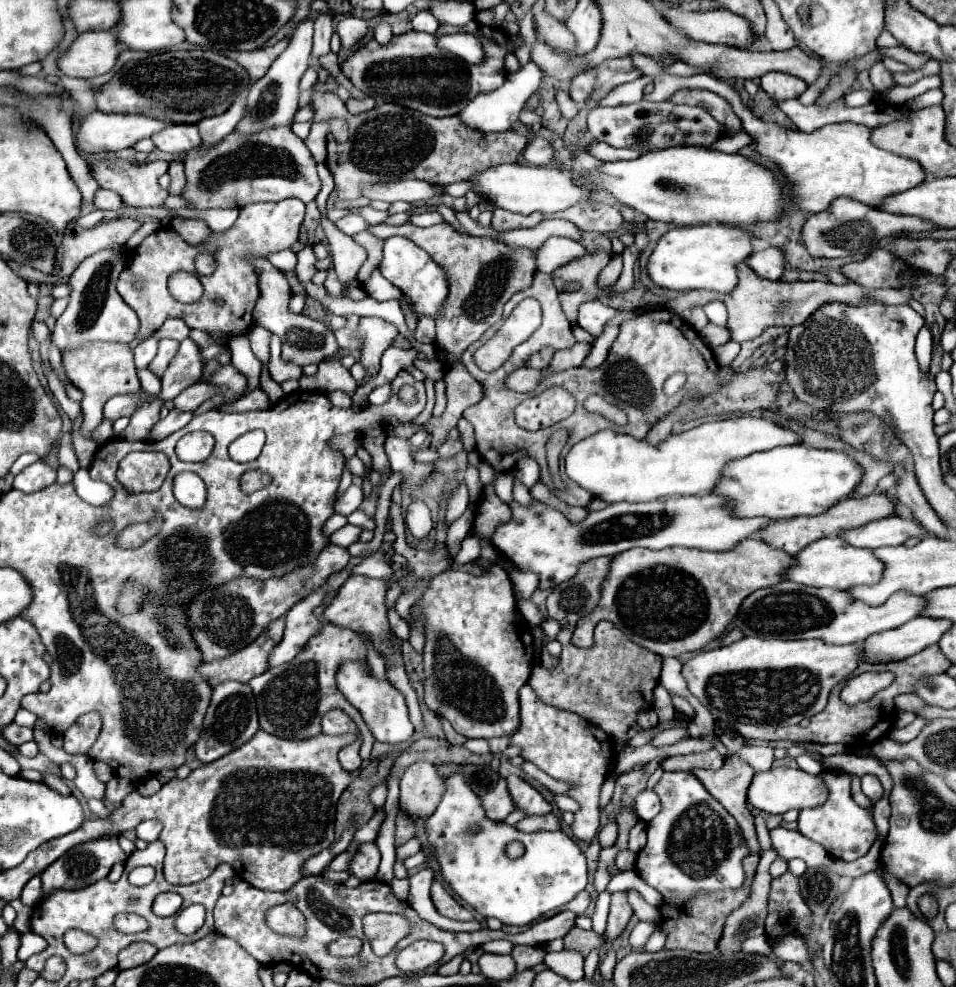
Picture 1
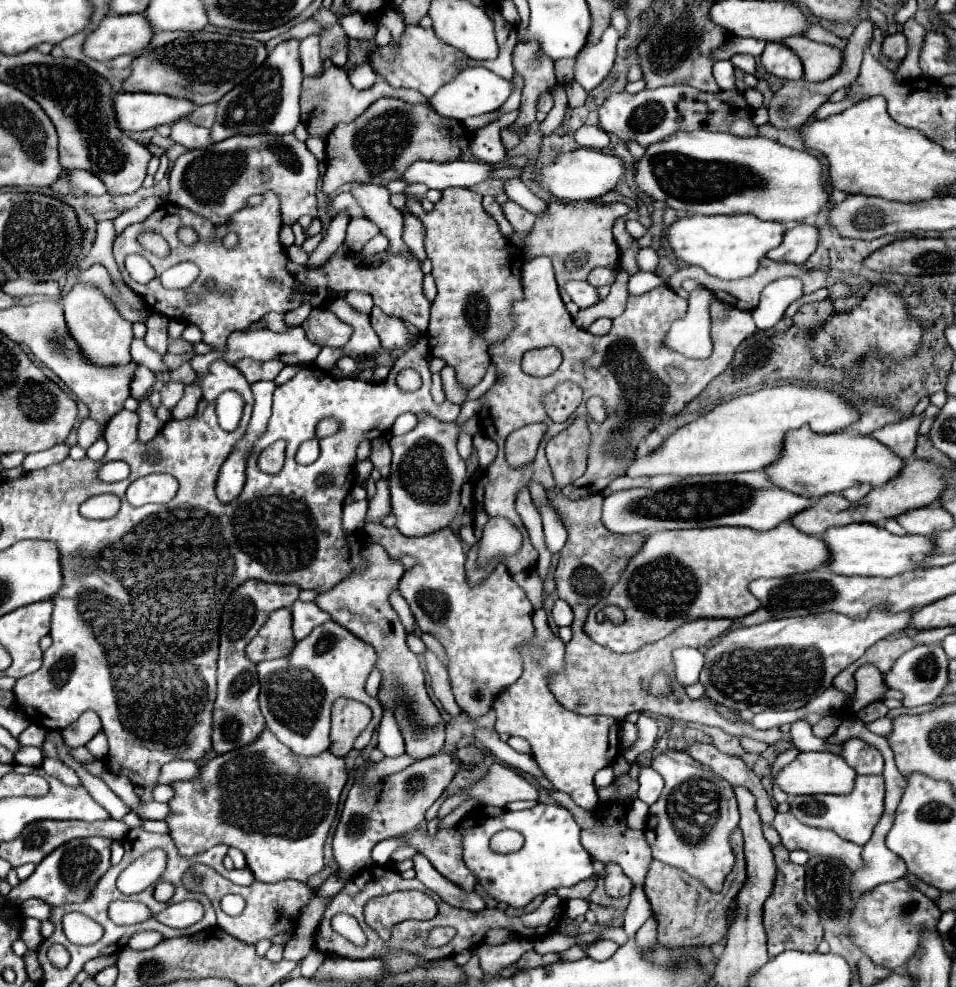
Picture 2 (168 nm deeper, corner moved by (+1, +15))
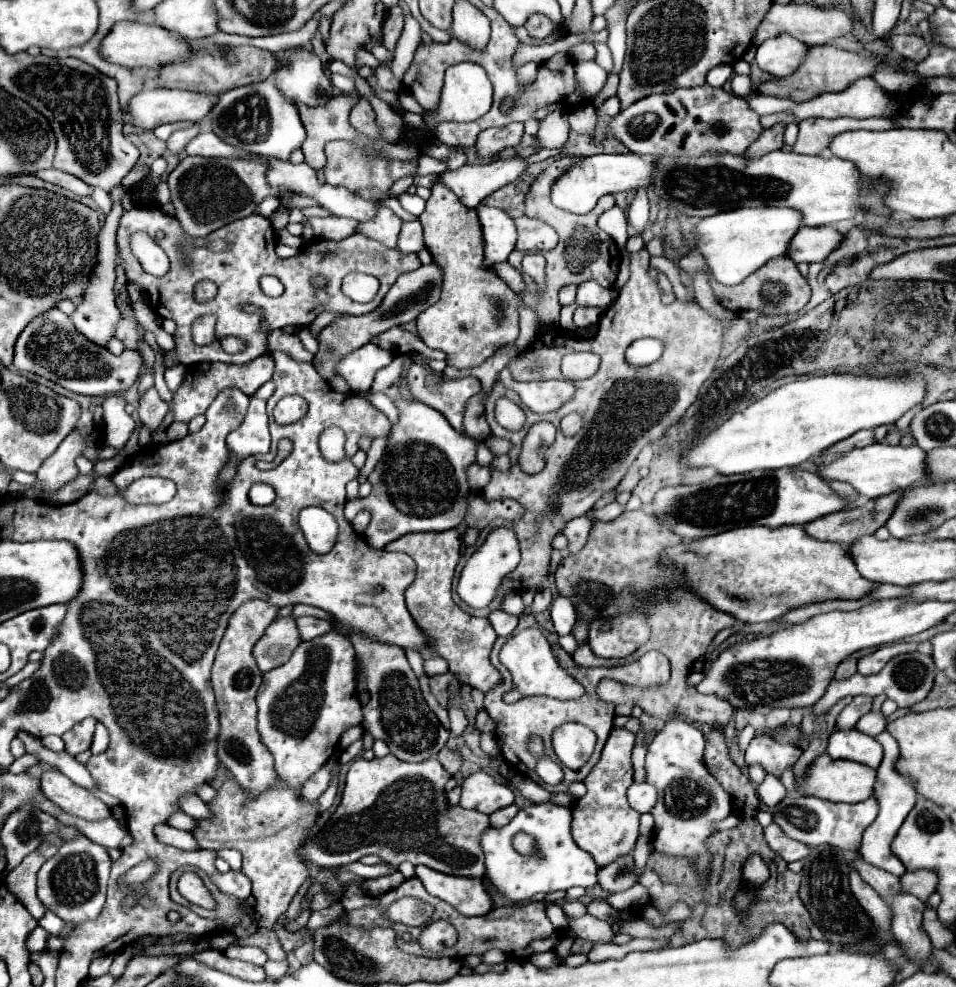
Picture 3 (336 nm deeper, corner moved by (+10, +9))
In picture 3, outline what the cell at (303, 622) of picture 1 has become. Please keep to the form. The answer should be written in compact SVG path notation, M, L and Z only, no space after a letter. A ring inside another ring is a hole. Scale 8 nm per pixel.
M297 618L297 626L301 632L301 640L313 640L315 636L327 634L331 630L331 622L321 618Z

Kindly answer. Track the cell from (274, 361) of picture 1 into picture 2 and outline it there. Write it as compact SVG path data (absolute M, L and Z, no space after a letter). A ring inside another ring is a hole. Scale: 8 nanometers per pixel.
M271 312L261 318L261 321L266 323L266 328L274 332L284 332L288 325L283 320L284 315L280 313Z

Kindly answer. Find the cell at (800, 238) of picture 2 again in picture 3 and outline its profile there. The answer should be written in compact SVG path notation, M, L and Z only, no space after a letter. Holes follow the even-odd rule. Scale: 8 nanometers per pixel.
M803 226L799 234L791 240L791 254L797 264L799 262L823 262L839 244L845 240L845 234L833 226Z

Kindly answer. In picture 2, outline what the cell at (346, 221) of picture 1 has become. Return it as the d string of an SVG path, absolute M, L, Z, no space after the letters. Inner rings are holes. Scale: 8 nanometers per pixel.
M340 214L336 216L328 230L326 235L319 243L317 248L310 254L308 260L308 266L311 268L317 268L322 266L329 257L345 242L346 226L348 226L348 214Z

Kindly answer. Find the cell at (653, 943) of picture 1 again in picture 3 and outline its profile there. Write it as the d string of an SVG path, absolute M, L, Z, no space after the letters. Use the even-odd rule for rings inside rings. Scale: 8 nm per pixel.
M547 904L545 906L545 914L547 914L547 918L553 922L553 926L557 928L557 930L567 930L567 918L565 918L565 914L563 914L563 910L559 908L559 904Z

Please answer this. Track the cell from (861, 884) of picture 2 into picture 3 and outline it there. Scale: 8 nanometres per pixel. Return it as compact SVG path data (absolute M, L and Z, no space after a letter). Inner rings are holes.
M885 730L883 734L879 734L875 740L877 740L877 742L883 746L883 750L885 750L883 762L881 762L881 766L877 768L877 770L879 770L879 790L875 790L875 798L877 798L877 802L879 802L879 814L877 814L877 818L873 820L873 824L863 832L861 856L863 856L865 862L871 862L871 864L875 864L875 866L879 866L879 868L883 868L883 870L895 874L895 876L903 876L905 866L903 866L903 862L891 852L891 842L893 842L897 830L901 828L903 820L907 818L907 814L909 814L911 808L915 806L919 794L917 794L917 790L915 790L915 780L909 778L909 776L903 776L903 774L899 774L899 772L895 770L895 762L899 760L899 744L897 744L897 740L895 740L887 730Z

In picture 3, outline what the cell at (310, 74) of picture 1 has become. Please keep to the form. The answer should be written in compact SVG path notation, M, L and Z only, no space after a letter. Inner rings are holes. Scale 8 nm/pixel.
M333 74L331 80L333 80L333 86L335 86L341 94L355 94L355 92L357 92L353 78L347 78L347 76L341 76L341 74Z

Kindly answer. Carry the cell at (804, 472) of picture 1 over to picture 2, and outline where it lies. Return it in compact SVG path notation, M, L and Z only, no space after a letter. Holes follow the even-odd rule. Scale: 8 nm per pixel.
M808 426L786 432L782 440L780 456L764 468L768 480L782 490L794 492L798 496L806 496L810 500L822 498L824 494L842 492L850 486L868 482L872 486L886 484L892 476L896 476L902 468L902 460L888 452L878 440L870 436L850 434L846 430L832 434L816 434Z

